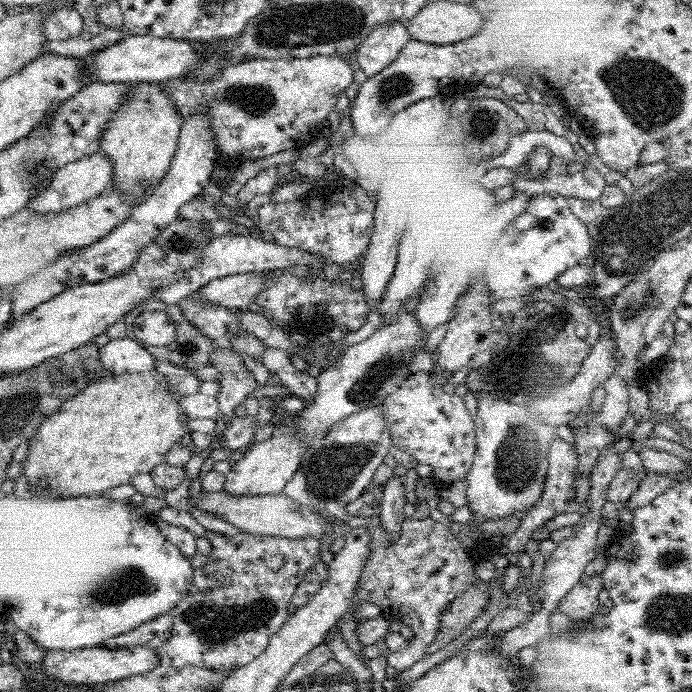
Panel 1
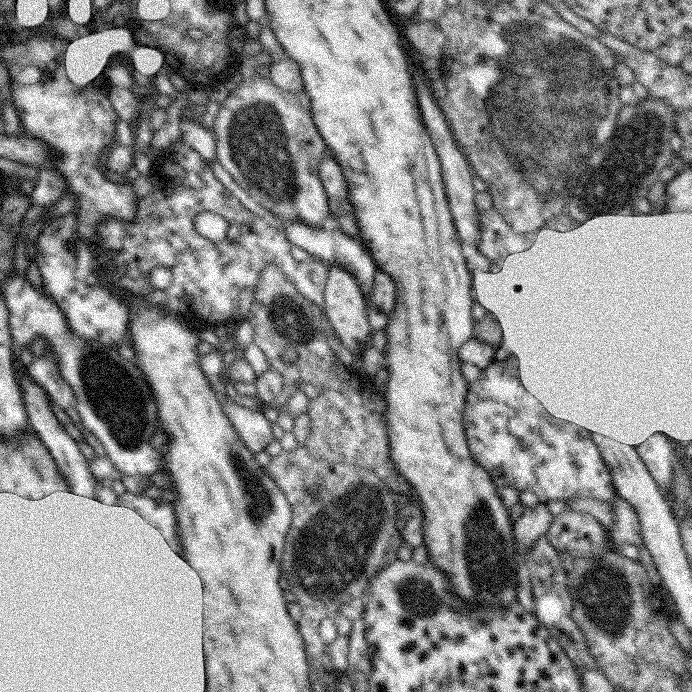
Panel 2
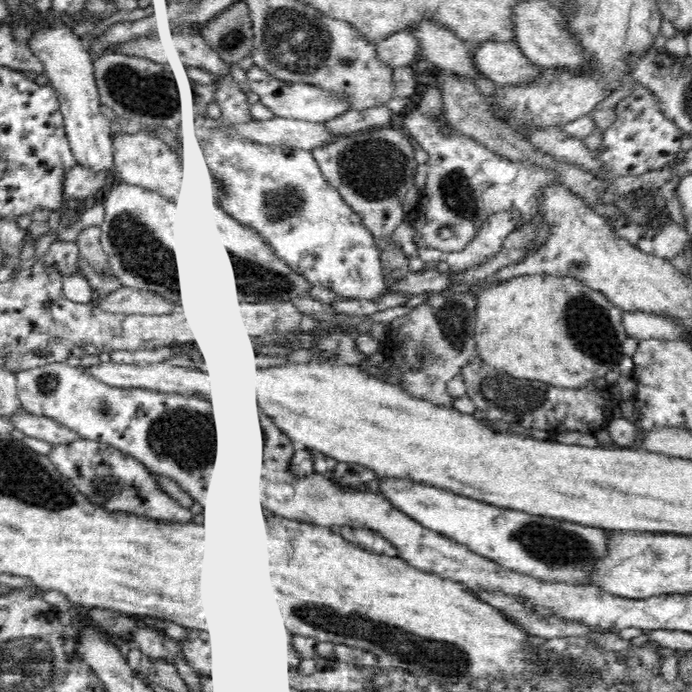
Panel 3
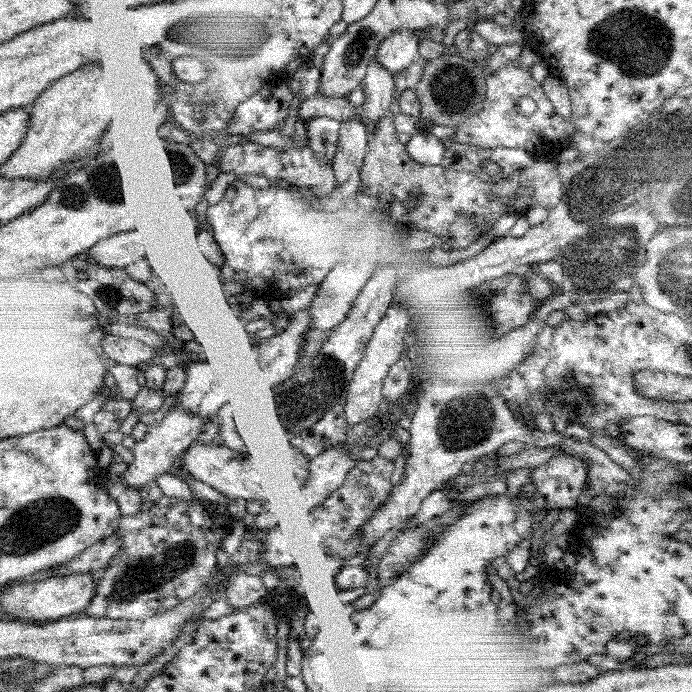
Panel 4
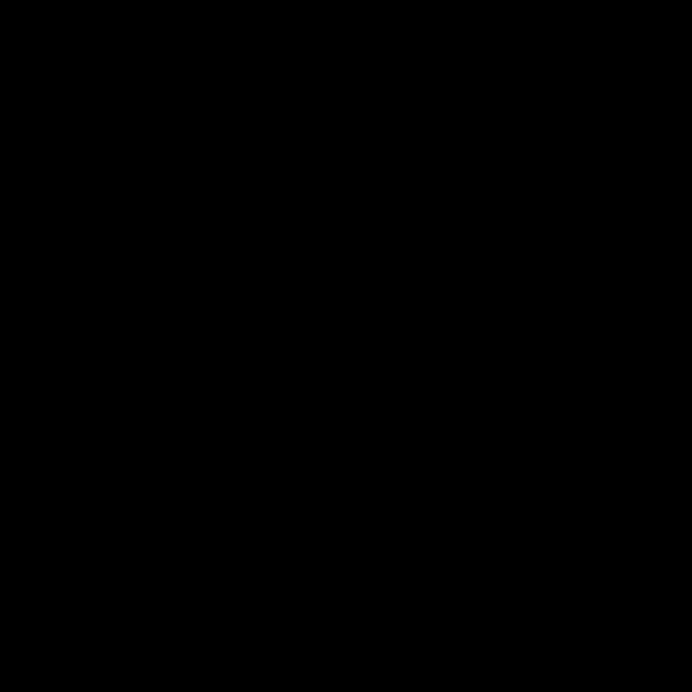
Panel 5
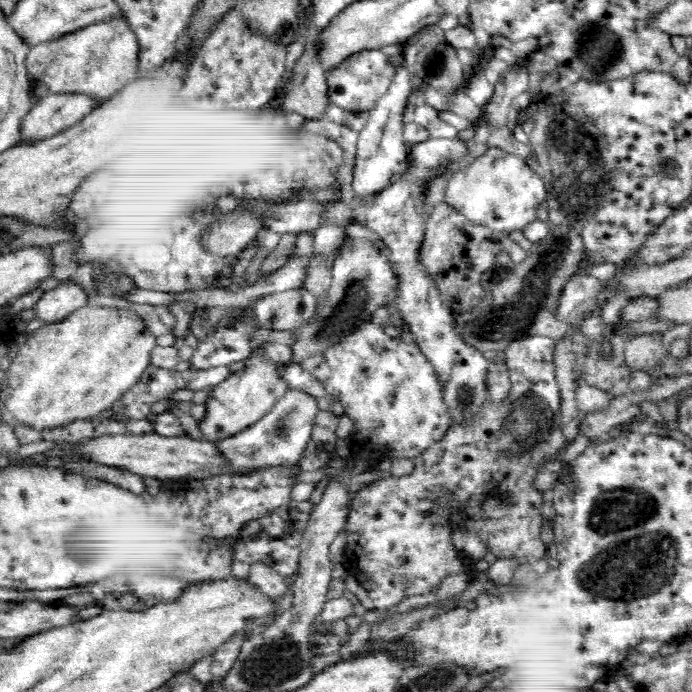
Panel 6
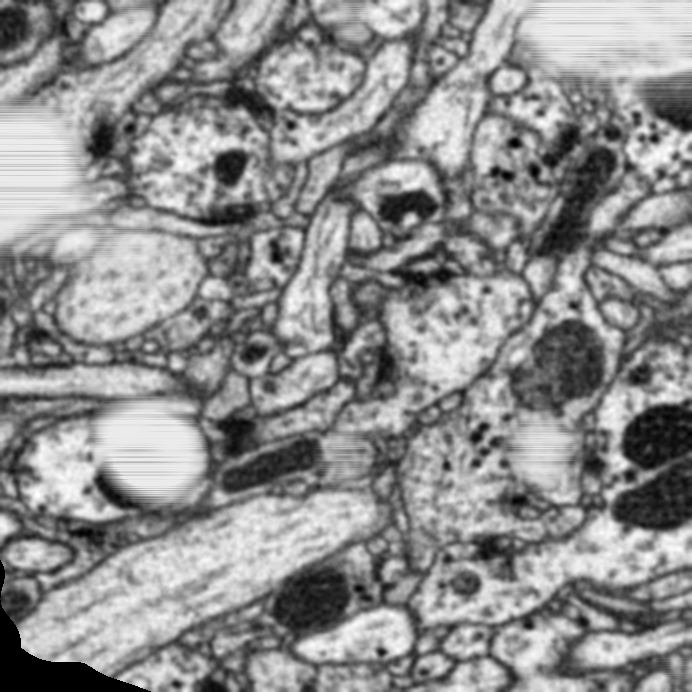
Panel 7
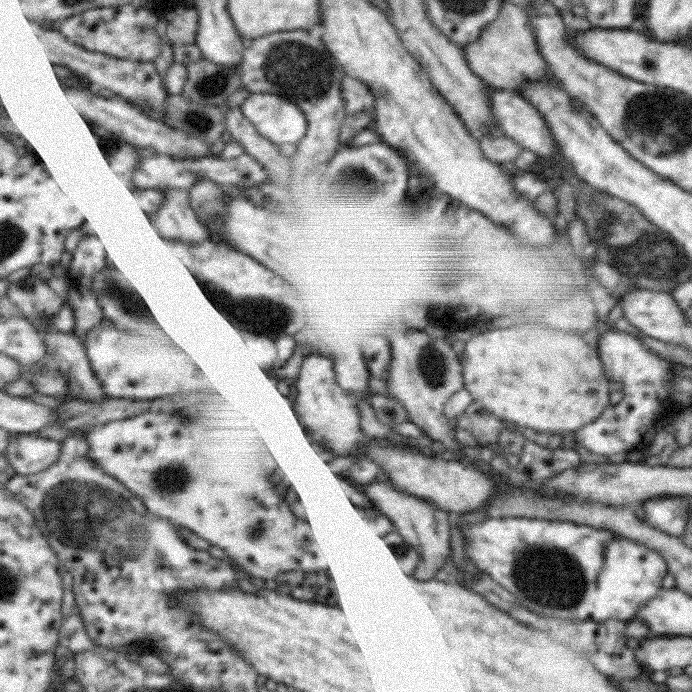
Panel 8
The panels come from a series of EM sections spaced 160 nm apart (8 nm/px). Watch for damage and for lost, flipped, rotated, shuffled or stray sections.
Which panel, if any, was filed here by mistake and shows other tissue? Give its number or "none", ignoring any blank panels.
2

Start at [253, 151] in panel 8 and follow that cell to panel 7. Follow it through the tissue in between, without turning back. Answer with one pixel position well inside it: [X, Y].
[296, 138]

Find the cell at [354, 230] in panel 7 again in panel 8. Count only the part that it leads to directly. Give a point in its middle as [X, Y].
[329, 415]

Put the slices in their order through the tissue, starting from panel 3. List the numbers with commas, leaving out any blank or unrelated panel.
3, 8, 7, 6, 1, 4

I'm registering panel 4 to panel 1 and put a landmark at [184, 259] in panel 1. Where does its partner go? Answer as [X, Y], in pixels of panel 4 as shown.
[113, 203]

